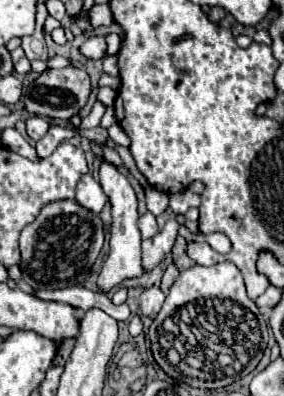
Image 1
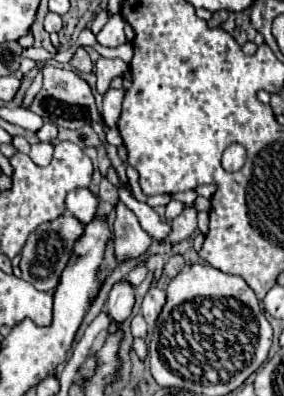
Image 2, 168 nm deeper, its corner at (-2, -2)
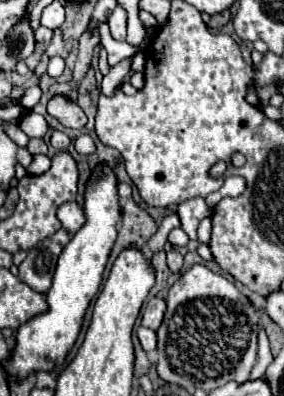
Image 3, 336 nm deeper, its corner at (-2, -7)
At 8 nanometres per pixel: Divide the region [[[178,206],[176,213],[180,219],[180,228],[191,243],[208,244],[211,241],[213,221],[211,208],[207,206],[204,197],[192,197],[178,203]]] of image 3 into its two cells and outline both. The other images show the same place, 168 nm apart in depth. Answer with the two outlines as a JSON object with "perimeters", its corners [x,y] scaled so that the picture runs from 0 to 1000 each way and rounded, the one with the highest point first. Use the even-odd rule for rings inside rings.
{"perimeters":[[[[676,497],[644,513],[627,513],[620,538],[634,553],[634,576],[662,596],[673,614],[694,614],[694,576],[704,556],[743,545],[743,525],[729,520],[718,497]]],[[[725,548],[715,556],[704,556],[694,581],[694,616],[718,614],[732,616],[743,609],[743,586],[750,581],[746,548]]]]}

